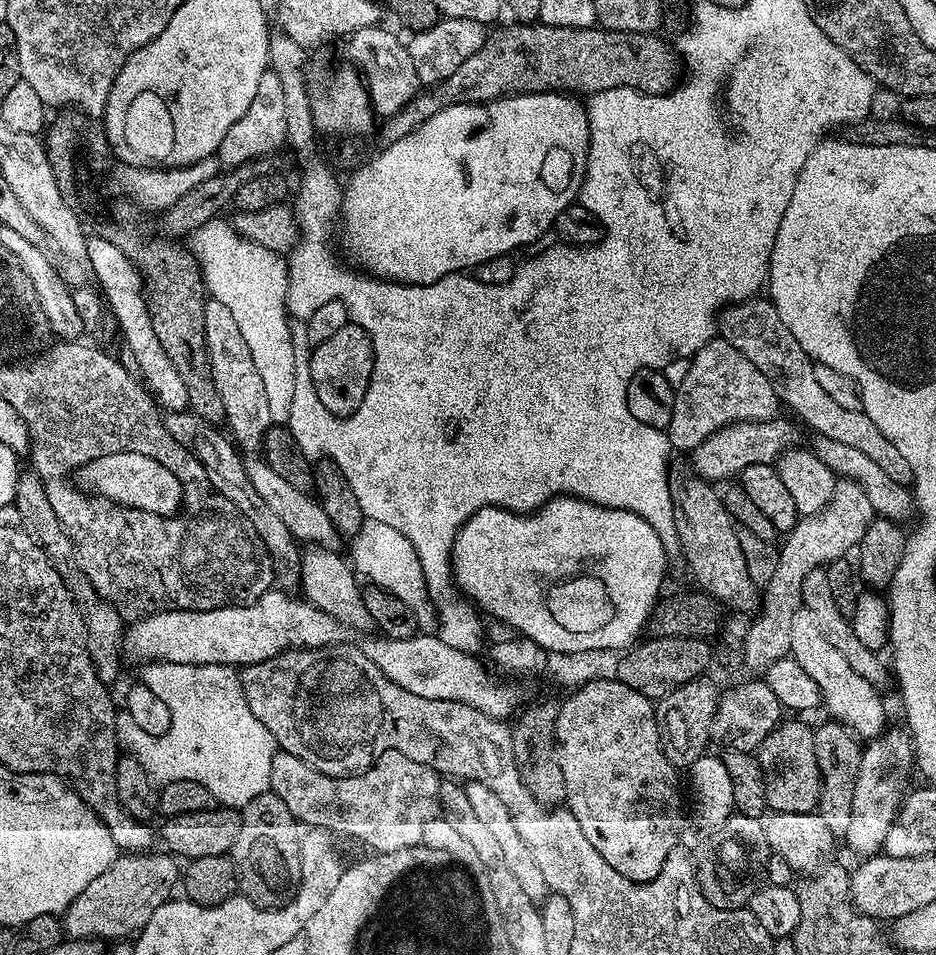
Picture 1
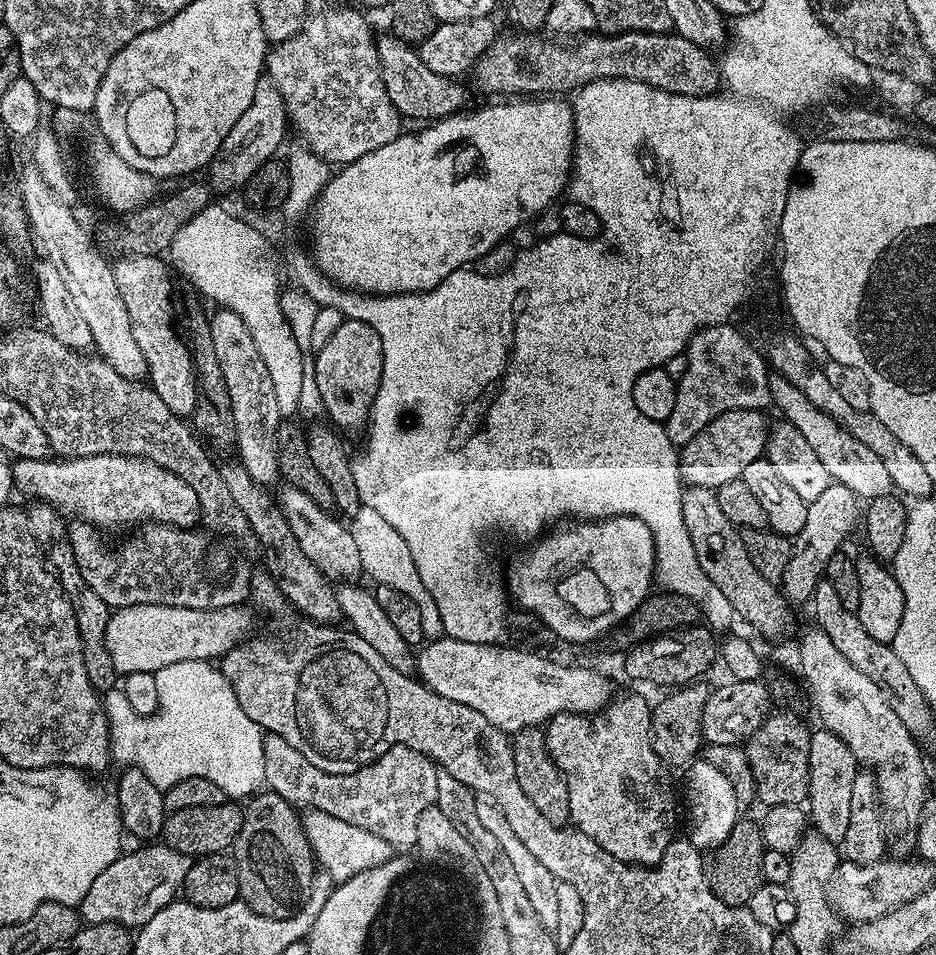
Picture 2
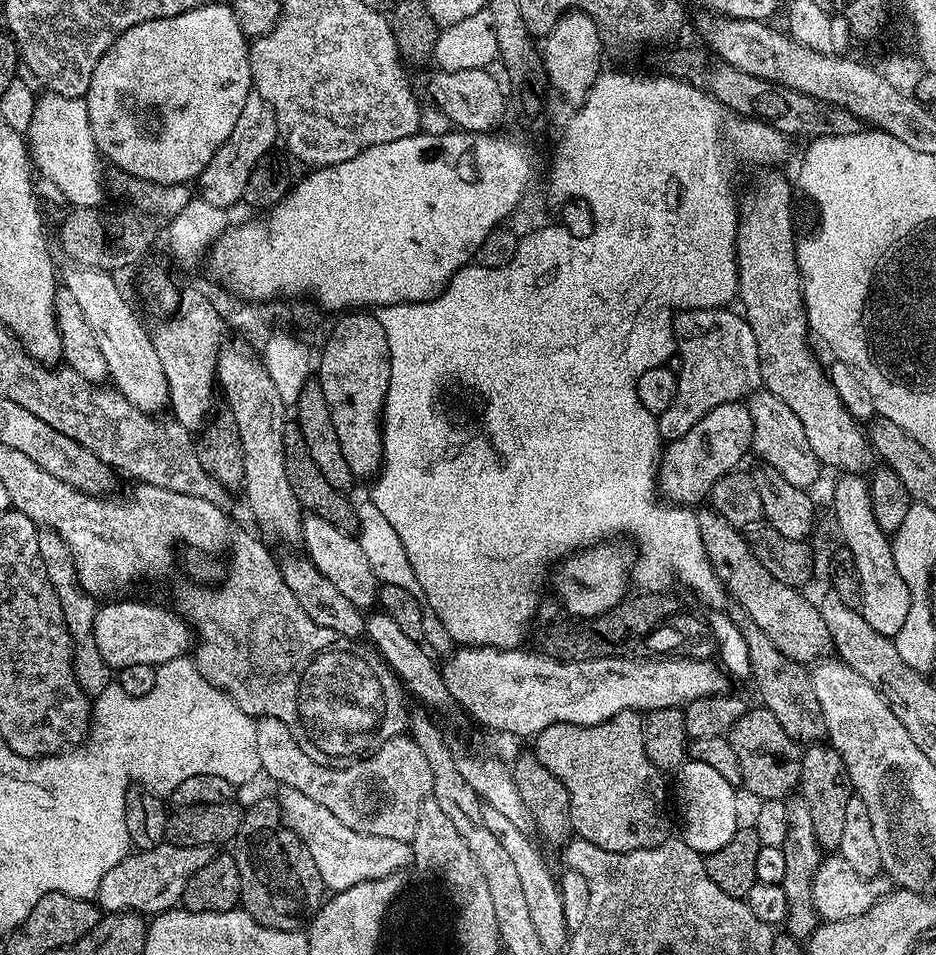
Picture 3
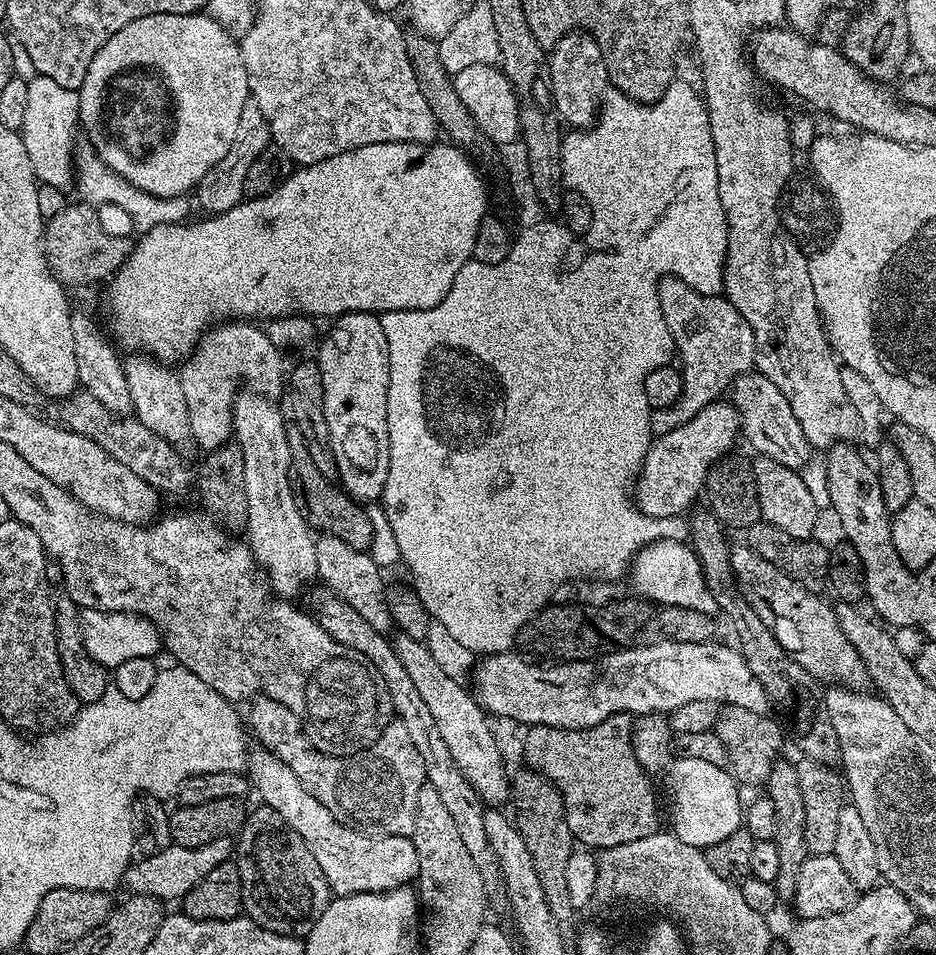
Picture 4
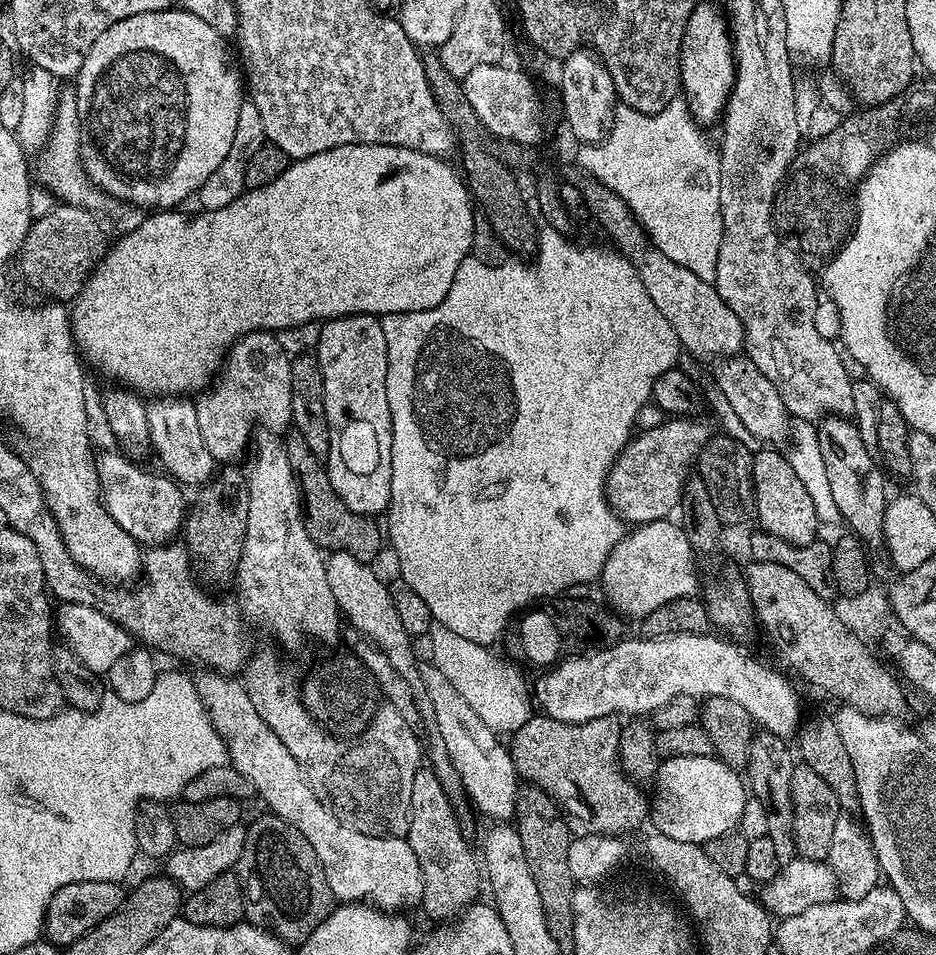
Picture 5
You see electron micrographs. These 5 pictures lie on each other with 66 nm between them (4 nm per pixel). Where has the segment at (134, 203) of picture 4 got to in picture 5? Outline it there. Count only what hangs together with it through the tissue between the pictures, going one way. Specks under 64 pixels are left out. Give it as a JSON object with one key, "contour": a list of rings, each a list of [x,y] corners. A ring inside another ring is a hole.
{"contour":[[[66,90],[59,93],[56,106],[55,119],[52,122],[51,136],[48,137],[46,153],[48,160],[52,163],[52,180],[48,188],[57,192],[59,198],[65,205],[73,204],[89,211],[94,219],[100,223],[101,230],[107,234],[123,234],[138,230],[138,226],[144,220],[145,213],[141,209],[125,204],[122,200],[116,200],[110,194],[106,194],[97,184],[89,180],[84,172],[84,163],[80,161],[80,145],[82,143],[82,108],[78,105],[78,97],[75,91]]]}

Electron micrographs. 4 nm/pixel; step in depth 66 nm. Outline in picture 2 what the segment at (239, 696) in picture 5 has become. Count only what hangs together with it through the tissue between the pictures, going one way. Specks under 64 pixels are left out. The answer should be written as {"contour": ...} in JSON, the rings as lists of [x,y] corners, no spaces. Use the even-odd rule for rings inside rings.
{"contour":[[[317,808],[307,809],[302,823],[315,861],[333,881],[354,878],[354,874],[362,874],[362,870],[382,866],[382,862],[392,859],[394,855],[392,844],[378,838],[378,834],[370,834],[370,830],[362,830],[362,826],[350,826],[350,822],[342,822],[342,818],[334,818]]]}

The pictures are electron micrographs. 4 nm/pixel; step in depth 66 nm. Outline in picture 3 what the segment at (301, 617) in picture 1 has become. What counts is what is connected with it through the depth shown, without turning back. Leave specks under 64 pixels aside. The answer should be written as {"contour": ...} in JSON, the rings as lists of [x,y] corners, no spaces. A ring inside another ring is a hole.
{"contour":[[[115,601],[104,603],[96,610],[94,642],[98,642],[98,654],[102,654],[113,670],[135,664],[159,666],[171,659],[183,657],[193,647],[194,632],[188,621],[176,617],[168,608],[159,604],[144,605],[142,602],[135,605],[131,602],[122,605]]]}

